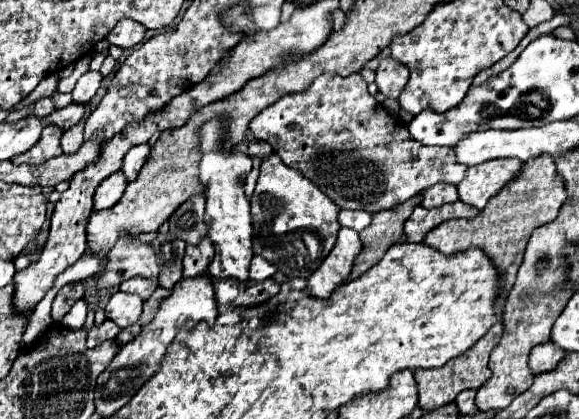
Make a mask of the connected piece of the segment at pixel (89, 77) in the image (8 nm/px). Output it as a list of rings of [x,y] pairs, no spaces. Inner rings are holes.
[[[87,71],[79,81],[77,81],[77,85],[75,85],[75,89],[73,89],[73,103],[77,103],[77,105],[85,105],[85,103],[89,103],[93,97],[95,97],[95,93],[97,93],[97,89],[99,89],[99,85],[101,85],[101,73],[97,73],[97,71]]]

